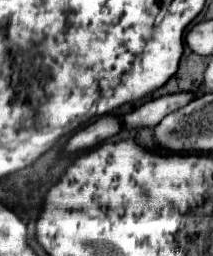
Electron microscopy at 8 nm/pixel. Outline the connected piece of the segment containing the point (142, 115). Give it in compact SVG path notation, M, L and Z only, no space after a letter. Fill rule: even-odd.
M173 93L173 95L163 95L159 99L147 101L139 109L123 115L121 125L123 129L141 129L141 127L155 127L165 115L173 113L175 109L187 105L193 99L191 93Z

